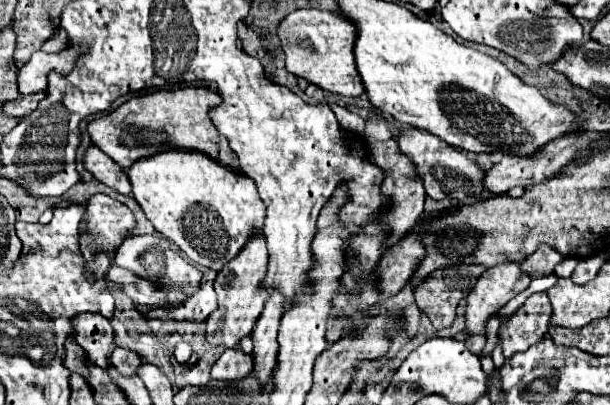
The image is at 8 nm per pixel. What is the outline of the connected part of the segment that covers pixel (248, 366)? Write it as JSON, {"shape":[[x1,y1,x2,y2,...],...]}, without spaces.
{"shape":[[228,348,212,366,214,380,238,380,252,372,252,352,242,352,242,348]]}

